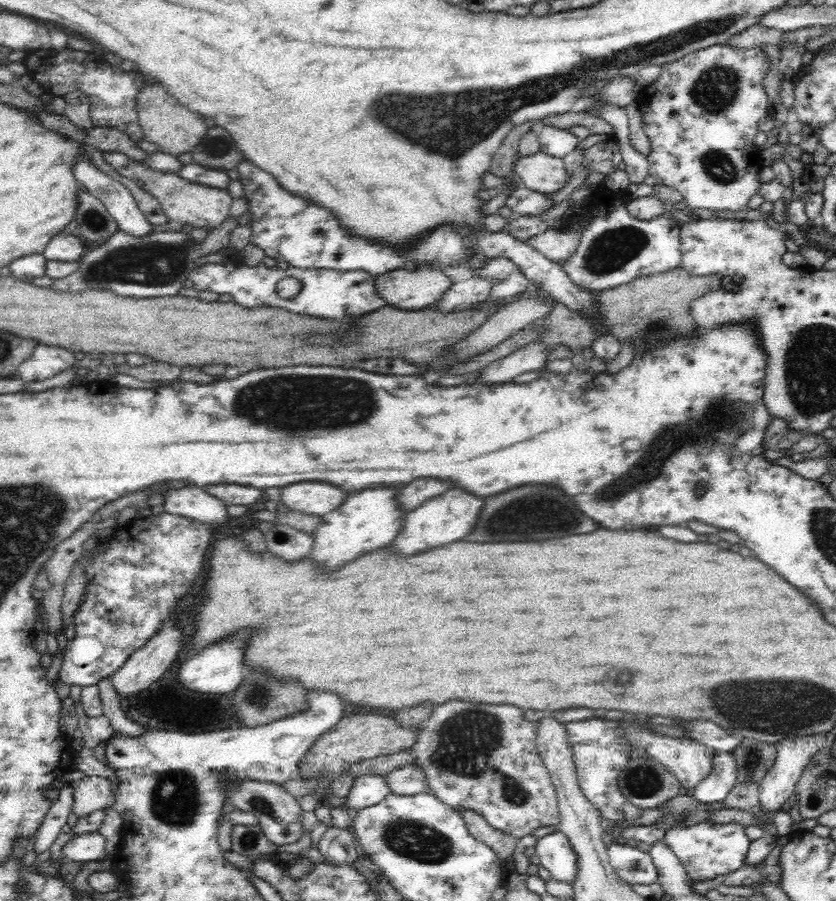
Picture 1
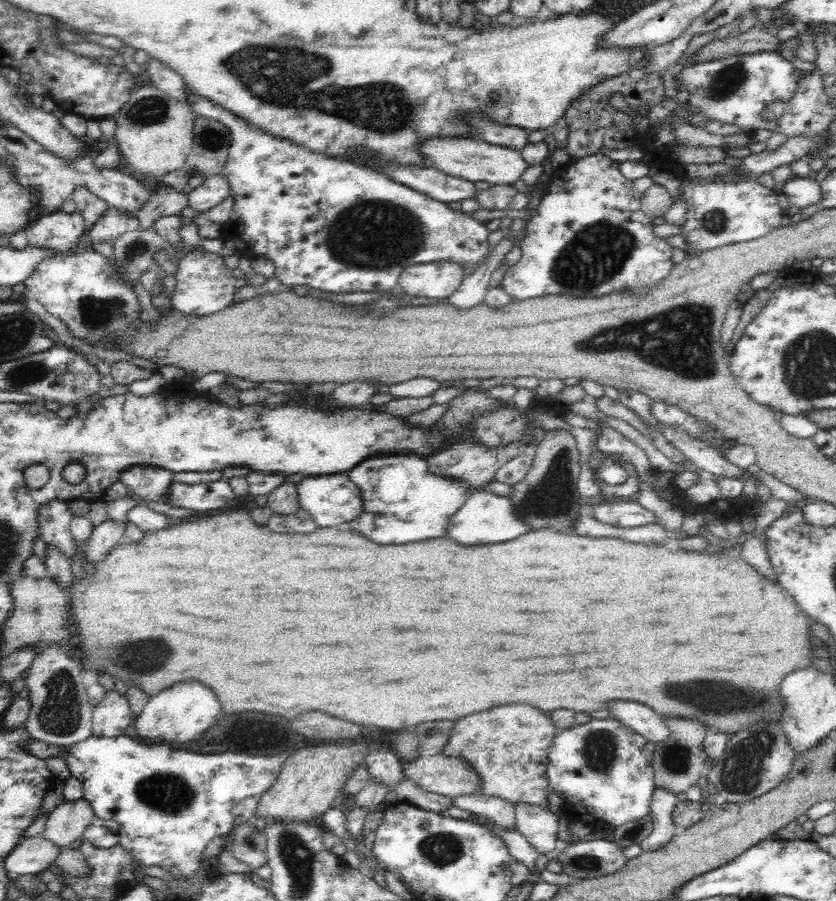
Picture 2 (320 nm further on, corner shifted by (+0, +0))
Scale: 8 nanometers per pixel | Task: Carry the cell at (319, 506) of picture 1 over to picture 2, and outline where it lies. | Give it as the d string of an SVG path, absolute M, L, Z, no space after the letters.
M346 472L305 476L298 485L299 506L304 507L314 519L317 528L339 528L355 521L363 511L362 491L350 481Z

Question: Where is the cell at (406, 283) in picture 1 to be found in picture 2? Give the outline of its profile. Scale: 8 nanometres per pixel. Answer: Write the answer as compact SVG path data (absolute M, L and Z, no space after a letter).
M454 260L408 266L398 286L408 296L448 298L464 282L465 269Z

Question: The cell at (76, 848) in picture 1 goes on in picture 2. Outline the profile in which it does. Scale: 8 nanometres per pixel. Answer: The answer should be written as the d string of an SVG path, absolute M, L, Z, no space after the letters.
M43 838L20 839L10 854L4 858L4 869L8 876L34 875L49 866L53 867L59 848Z

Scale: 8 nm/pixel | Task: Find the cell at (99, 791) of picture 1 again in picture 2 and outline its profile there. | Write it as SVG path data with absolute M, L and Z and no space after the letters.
M83 798L76 802L58 805L48 816L44 826L44 839L58 848L83 840L83 833L96 819L90 803Z

